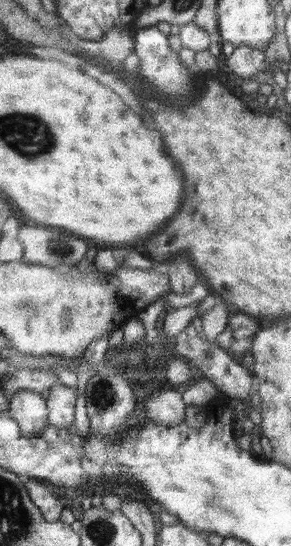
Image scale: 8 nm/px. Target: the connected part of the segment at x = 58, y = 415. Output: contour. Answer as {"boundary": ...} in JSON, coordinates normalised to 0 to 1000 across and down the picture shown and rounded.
{"boundary":[[[216,700],[182,705],[162,731],[168,771],[199,789],[258,789],[265,720]]]}

